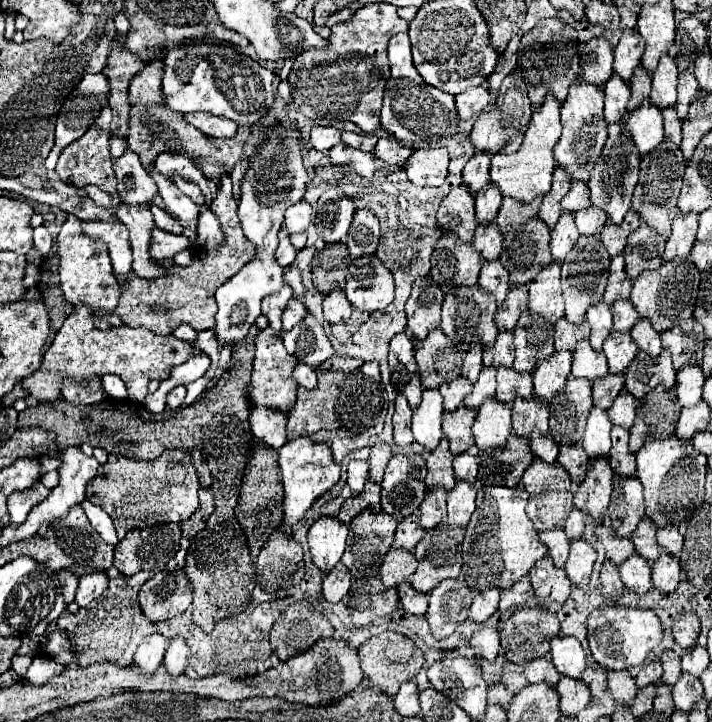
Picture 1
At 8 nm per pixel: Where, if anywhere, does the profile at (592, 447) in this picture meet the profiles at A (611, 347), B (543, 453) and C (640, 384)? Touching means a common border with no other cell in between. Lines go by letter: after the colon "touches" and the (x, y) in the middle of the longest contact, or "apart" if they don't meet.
A: apart
B: apart
C: apart

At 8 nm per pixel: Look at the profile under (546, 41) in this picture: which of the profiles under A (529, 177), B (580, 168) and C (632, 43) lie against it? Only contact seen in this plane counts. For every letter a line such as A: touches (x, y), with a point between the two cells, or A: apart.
A: touches (544, 100)
B: touches (567, 91)
C: apart

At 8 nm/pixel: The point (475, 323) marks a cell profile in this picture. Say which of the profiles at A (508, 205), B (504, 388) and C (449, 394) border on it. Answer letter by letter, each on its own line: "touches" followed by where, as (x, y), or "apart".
A: apart
B: apart
C: apart

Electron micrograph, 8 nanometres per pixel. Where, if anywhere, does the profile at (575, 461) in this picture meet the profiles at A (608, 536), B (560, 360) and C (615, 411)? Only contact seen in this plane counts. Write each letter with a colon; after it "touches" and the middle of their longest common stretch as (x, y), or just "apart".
A: apart
B: apart
C: apart

